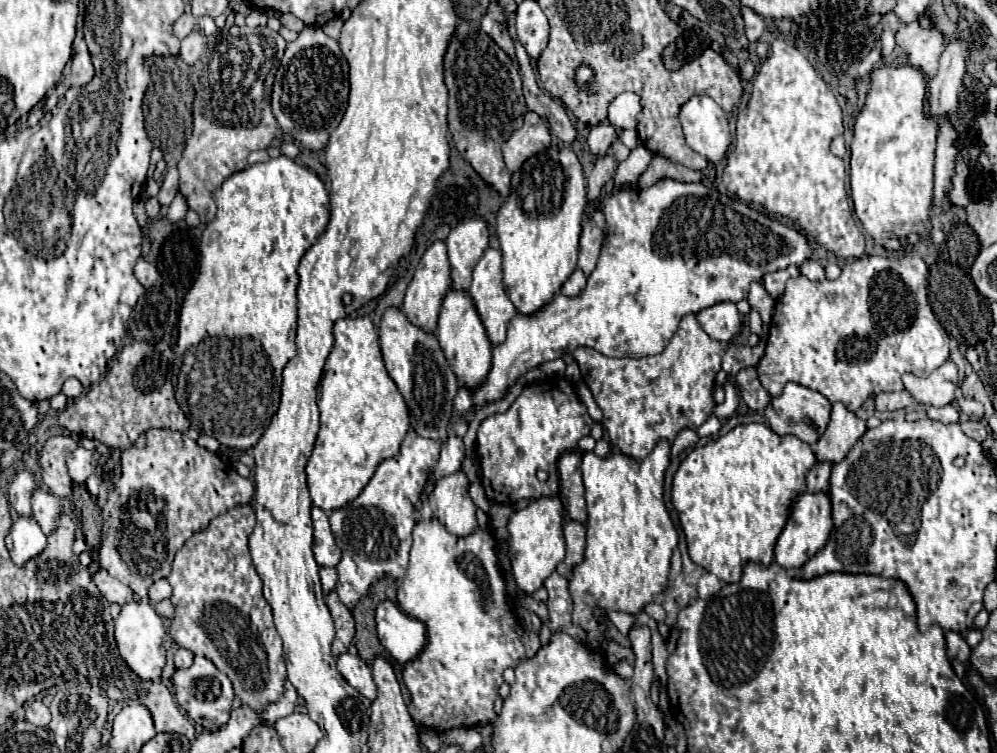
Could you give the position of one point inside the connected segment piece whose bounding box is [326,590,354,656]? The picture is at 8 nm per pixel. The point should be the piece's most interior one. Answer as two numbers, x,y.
343,620

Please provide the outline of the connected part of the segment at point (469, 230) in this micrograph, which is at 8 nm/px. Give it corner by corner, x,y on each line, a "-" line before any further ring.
468,218
458,222
448,238
448,258
450,258
450,270
452,270
452,286
462,286
466,290
470,286
472,270
478,262
478,258
488,248
488,224
484,218

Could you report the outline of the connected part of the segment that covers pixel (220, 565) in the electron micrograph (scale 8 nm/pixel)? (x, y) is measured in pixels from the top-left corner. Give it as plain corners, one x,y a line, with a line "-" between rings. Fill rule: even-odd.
238,506
218,516
208,530
194,534
182,546
182,550
174,558
172,572
168,576
168,582
172,586
170,600
176,608
170,624
170,636
182,648
212,660
214,666
230,678
236,698
242,702
242,706
248,706
256,714
262,714
268,704
278,702
284,696
286,666
282,658
282,640
278,638
278,632
274,628
270,606
262,596
262,580
254,570
248,550
248,536
252,534
254,524
254,510
250,506

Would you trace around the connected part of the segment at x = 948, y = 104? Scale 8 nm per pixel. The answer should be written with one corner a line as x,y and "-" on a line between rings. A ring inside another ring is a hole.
952,42
940,56
938,74
928,82
928,110
934,116
950,116
958,108
958,92
966,72
966,54
974,44

